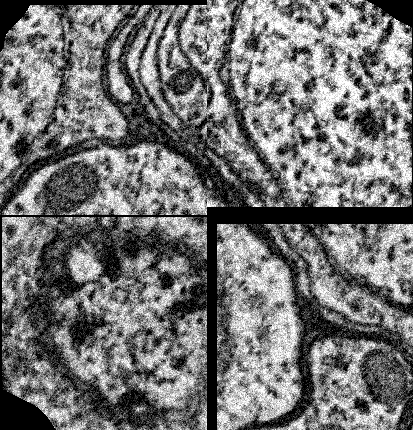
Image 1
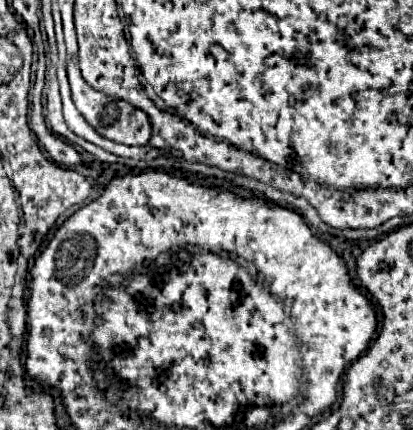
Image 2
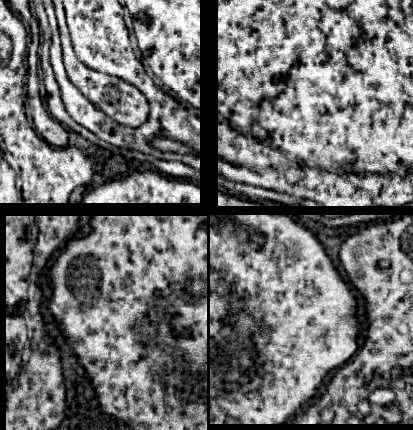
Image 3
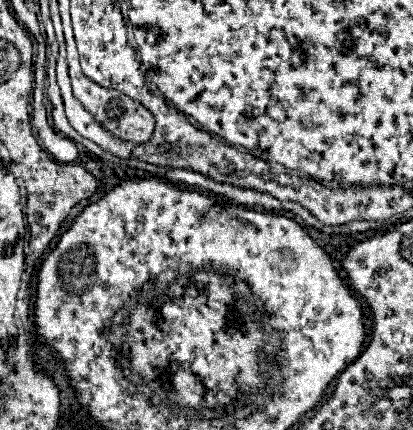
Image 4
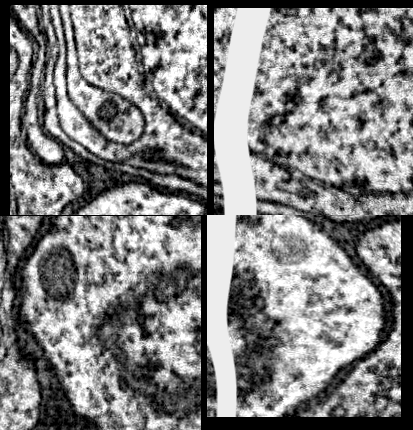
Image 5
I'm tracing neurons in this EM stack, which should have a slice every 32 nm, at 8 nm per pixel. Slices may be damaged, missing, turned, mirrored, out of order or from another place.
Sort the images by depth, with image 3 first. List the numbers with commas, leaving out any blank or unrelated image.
3, 5, 4, 1, 2

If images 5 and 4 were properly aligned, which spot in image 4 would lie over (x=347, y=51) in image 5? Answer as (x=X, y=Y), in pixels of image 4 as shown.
(x=322, y=42)

